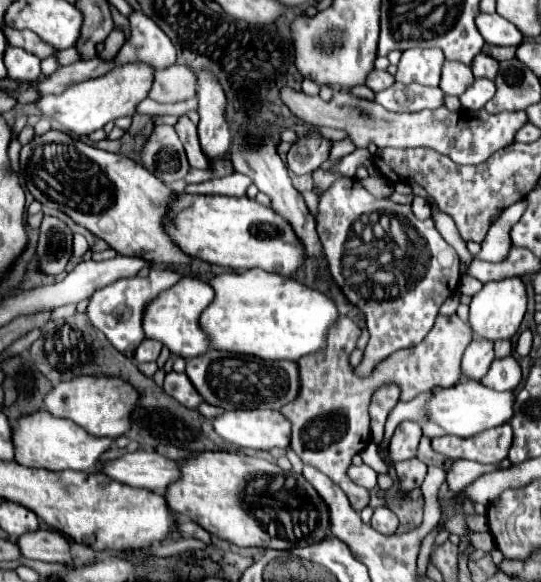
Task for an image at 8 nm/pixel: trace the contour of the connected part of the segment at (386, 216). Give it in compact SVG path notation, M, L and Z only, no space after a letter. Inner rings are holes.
M343 177L321 195L317 209L317 233L325 247L329 271L345 297L357 305L367 317L369 343L363 351L363 361L355 367L359 377L367 377L379 361L399 349L413 347L431 331L439 307L459 287L459 255L435 229L433 219L419 221L411 213L411 205L397 205L389 199L375 199L357 179Z

